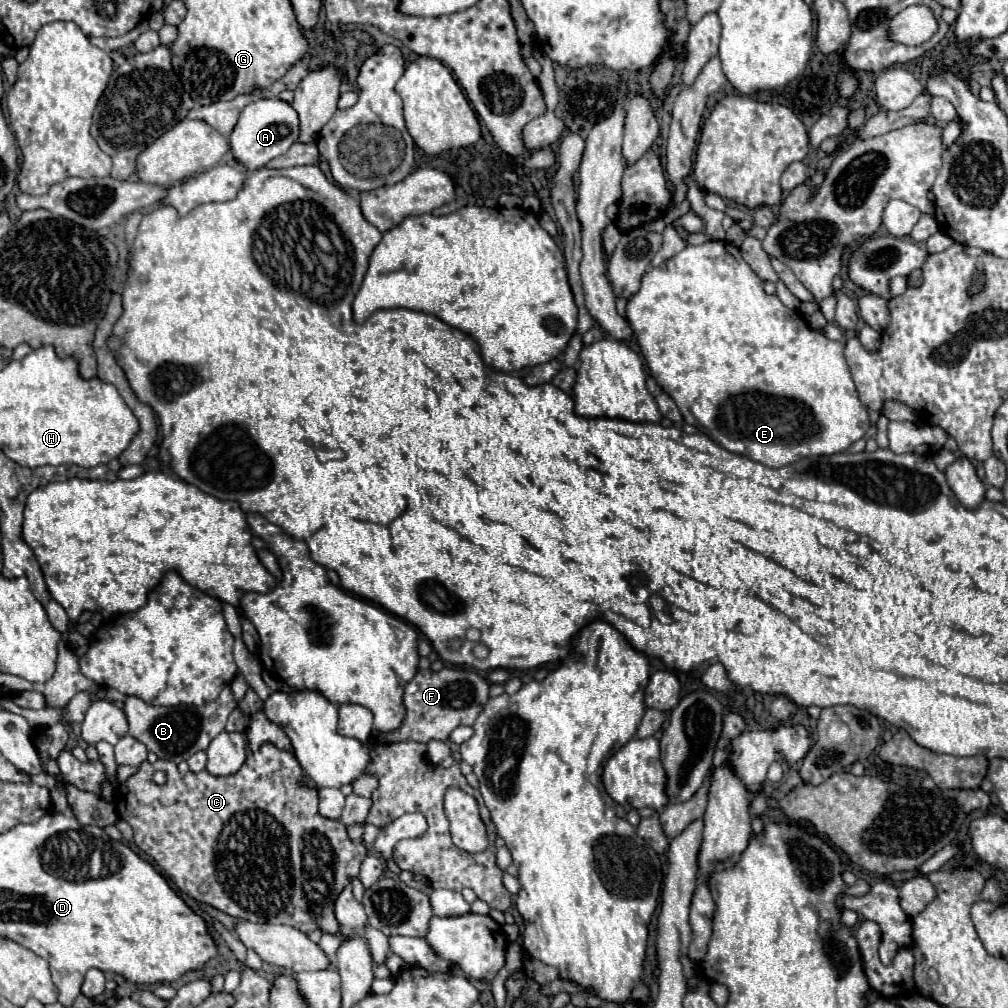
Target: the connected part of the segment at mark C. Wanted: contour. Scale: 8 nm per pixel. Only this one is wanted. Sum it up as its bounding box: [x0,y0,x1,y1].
[113,744,367,932]

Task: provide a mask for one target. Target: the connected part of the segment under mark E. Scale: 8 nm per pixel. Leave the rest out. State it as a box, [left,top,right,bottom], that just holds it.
[625,240,869,468]

